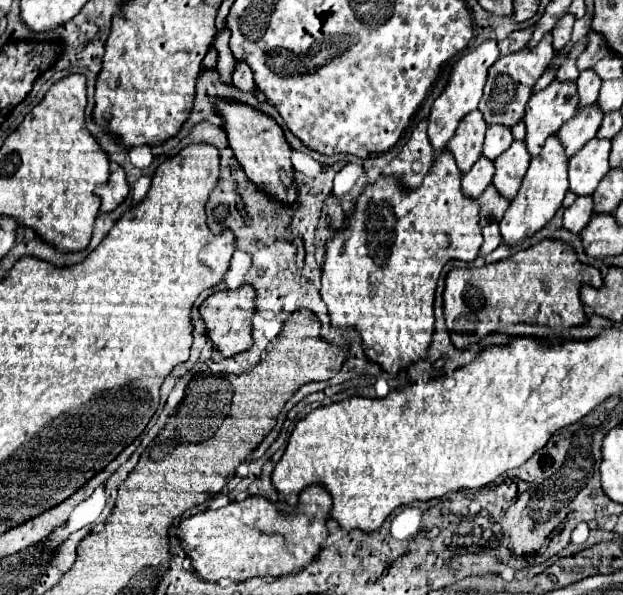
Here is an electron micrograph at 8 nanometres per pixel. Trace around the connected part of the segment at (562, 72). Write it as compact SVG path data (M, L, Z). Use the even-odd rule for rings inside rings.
M568 62L566 66L560 66L556 70L556 78L558 80L576 80L578 78L578 68L576 68L576 62Z

